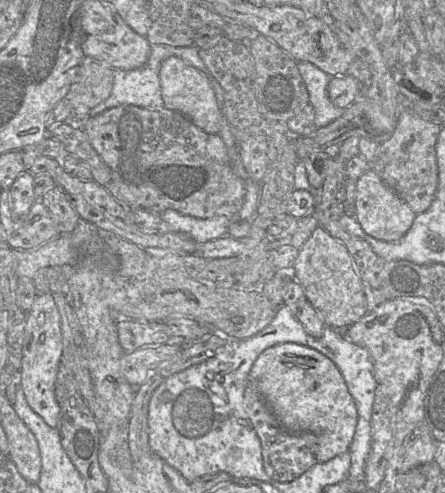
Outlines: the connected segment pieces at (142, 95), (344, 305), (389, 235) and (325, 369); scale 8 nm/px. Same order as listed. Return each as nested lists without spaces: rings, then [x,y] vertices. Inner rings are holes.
[[[151,44],[151,53],[146,64],[138,69],[134,70],[114,70],[113,87],[109,97],[95,106],[89,113],[89,117],[94,117],[110,108],[122,106],[122,105],[134,105],[147,109],[162,109],[164,108],[164,102],[161,95],[161,86],[159,79],[159,72],[162,62],[170,57],[176,56],[180,58],[184,63],[196,68],[202,72],[209,80],[218,103],[220,110],[224,116],[224,94],[223,89],[217,80],[210,74],[208,68],[202,61],[199,55],[199,49],[196,46],[186,47],[174,47],[167,44]]]
[[[318,226],[299,249],[291,275],[302,286],[305,296],[323,319],[326,327],[348,329],[367,313],[360,278],[346,247]]]
[[[372,168],[356,181],[354,217],[368,235],[386,242],[398,241],[411,228],[415,216],[409,205]]]
[[[278,344],[262,352],[254,362],[250,383],[286,431],[310,432],[318,437],[317,463],[349,452],[357,425],[357,409],[343,376],[328,357],[300,344]]]

